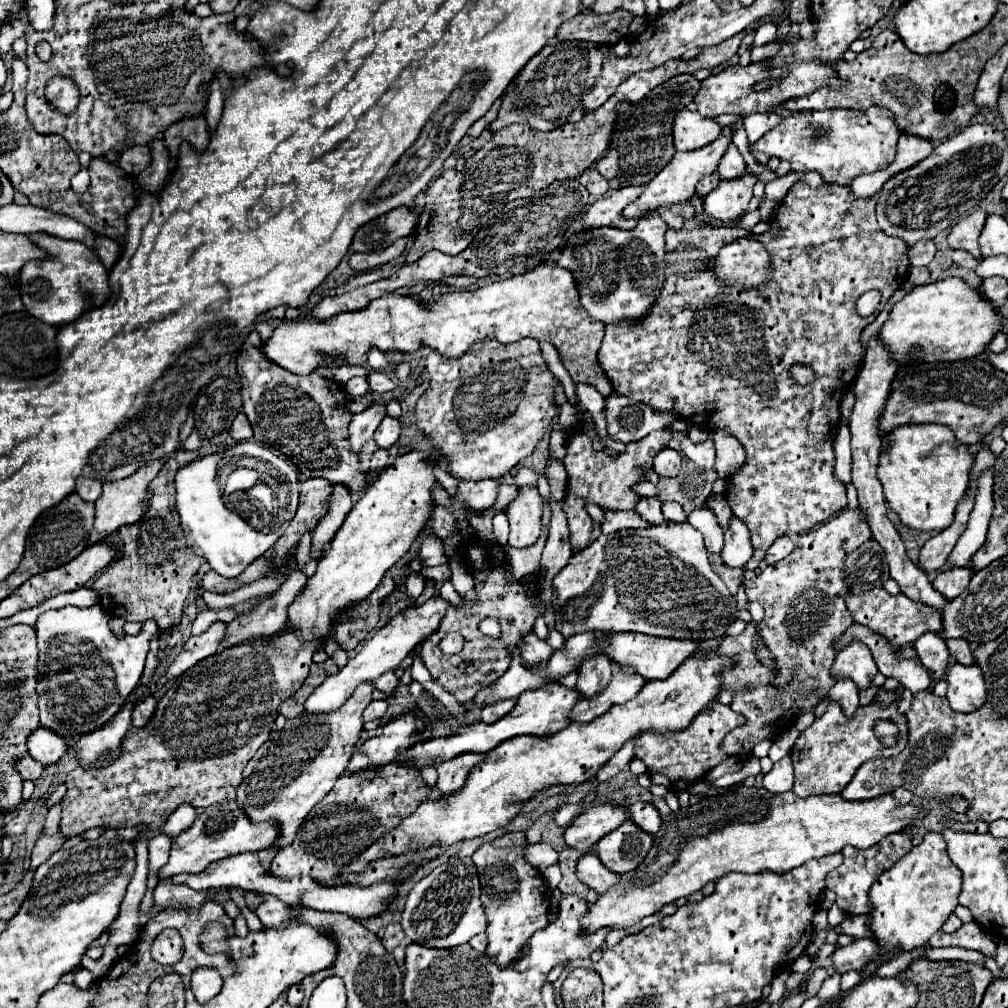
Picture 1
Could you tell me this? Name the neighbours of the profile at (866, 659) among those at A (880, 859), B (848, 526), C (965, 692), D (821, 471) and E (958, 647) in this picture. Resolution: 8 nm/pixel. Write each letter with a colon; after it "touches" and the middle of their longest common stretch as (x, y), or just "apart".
A: apart
B: touches (831, 667)
C: apart
D: apart
E: apart

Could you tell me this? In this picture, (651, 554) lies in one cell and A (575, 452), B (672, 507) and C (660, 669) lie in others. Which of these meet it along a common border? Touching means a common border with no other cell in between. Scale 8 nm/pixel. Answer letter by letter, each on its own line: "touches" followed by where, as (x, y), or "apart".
A: touches (583, 548)
B: touches (676, 522)
C: touches (653, 635)

